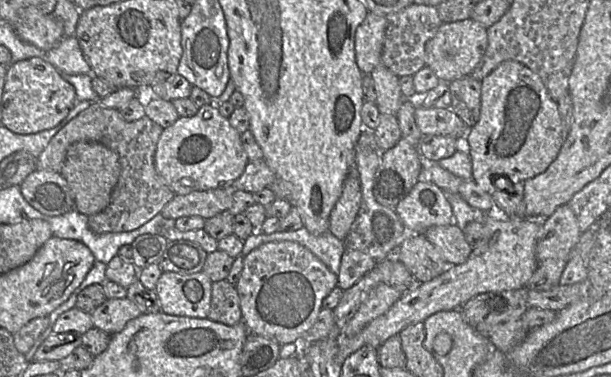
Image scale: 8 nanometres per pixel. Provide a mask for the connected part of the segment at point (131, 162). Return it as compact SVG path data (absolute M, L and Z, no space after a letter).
M92 104L67 123L36 158L37 170L61 172L68 148L77 142L100 143L118 156L121 172L107 207L88 217L88 226L96 234L133 231L160 214L175 193L155 168L155 152L163 128L144 116L137 121L126 121L119 110Z

